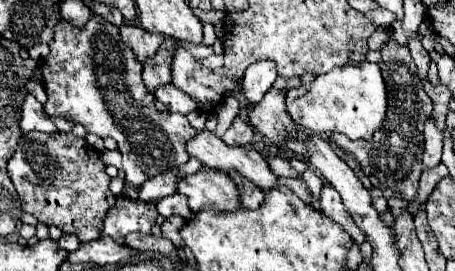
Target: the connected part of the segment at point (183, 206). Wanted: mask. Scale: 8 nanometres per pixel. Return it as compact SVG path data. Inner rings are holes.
M172 194L172 196L166 196L166 198L158 200L156 208L158 208L160 216L164 216L164 218L170 218L174 214L178 214L178 216L182 216L186 220L192 218L190 208L188 208L188 198L182 196L182 194Z

